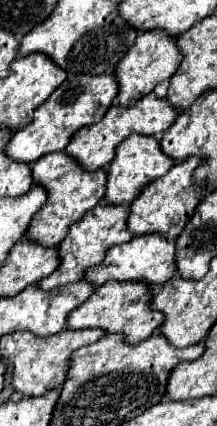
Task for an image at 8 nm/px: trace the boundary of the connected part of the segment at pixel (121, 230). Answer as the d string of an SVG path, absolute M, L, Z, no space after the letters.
M100 203L96 205L92 211L88 211L84 215L84 219L80 223L74 223L68 231L68 235L64 237L64 241L58 245L60 249L60 257L62 257L62 263L58 265L58 269L48 275L46 279L42 279L38 285L46 291L54 289L54 287L60 287L60 285L68 285L68 283L76 283L84 277L86 269L90 269L92 265L100 263L106 255L106 251L114 245L120 245L120 243L126 243L130 241L134 235L130 235L126 231L126 207L128 205L122 205L122 207L110 207L110 203Z

